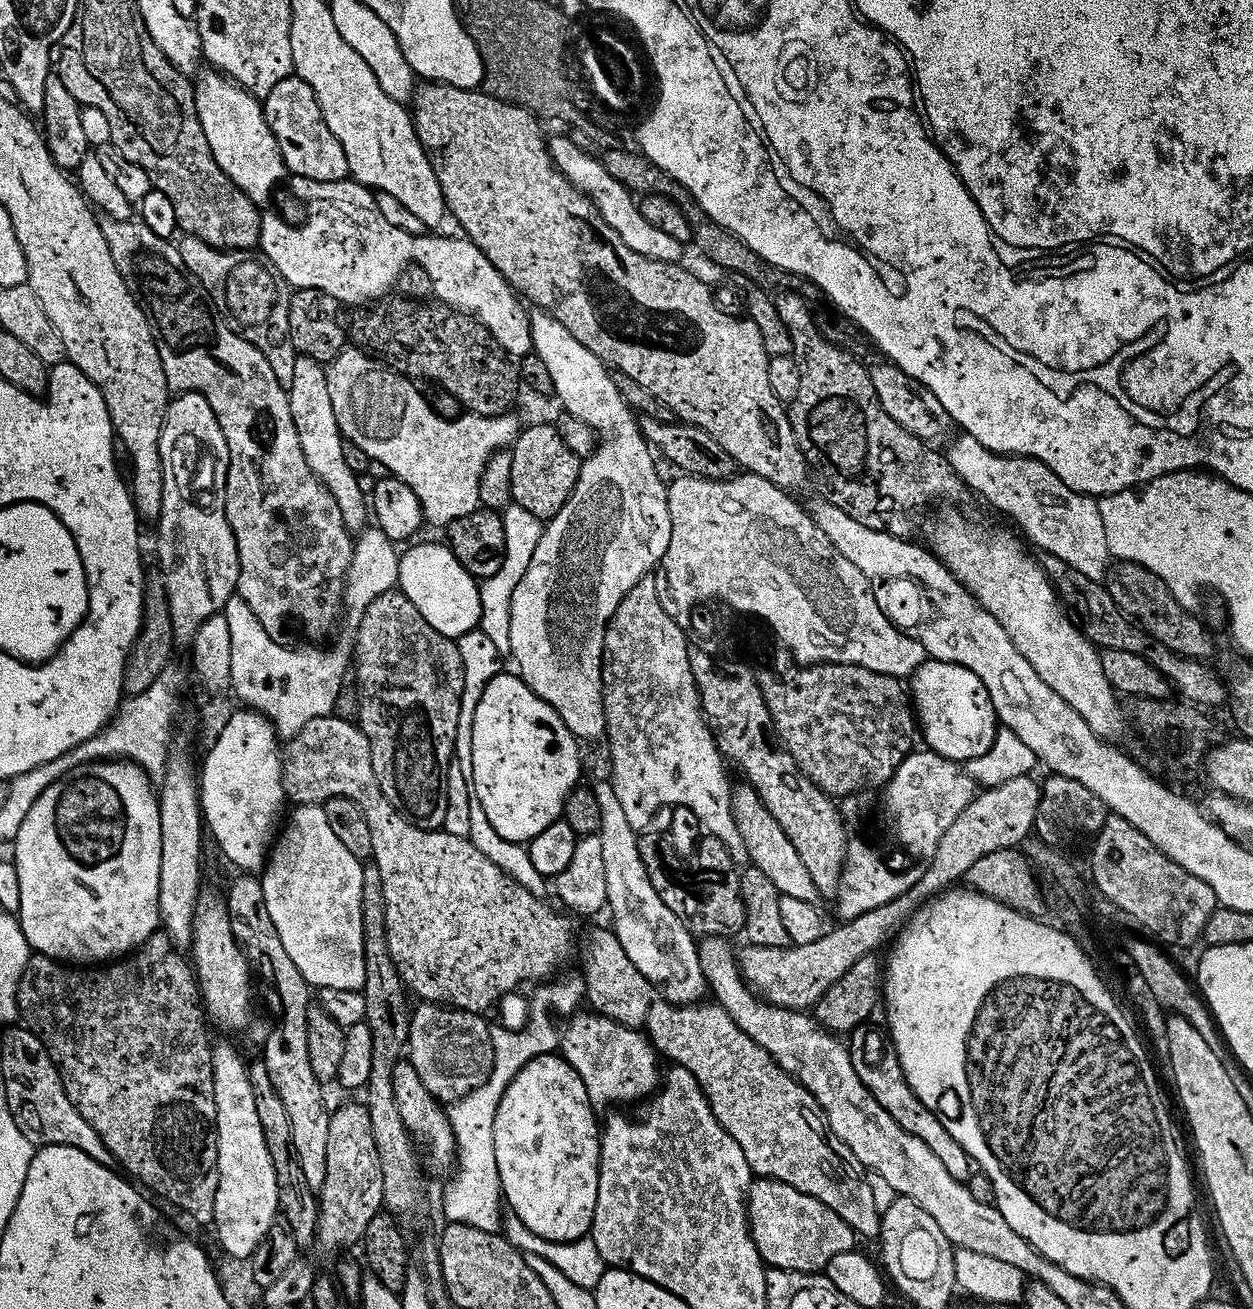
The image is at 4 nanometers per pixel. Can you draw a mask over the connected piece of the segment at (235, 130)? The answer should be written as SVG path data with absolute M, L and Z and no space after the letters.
M207 70L199 73L200 81L195 81L196 89L196 113L202 122L202 134L206 134L206 142L210 142L210 154L214 154L214 162L222 166L222 170L228 177L243 190L249 198L258 206L264 206L272 187L285 179L286 169L284 159L278 150L278 142L270 130L270 126L264 117L264 105L257 97L245 92L235 80L228 79L219 70Z

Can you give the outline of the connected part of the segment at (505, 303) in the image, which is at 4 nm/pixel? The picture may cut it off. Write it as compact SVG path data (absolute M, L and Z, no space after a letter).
M291 175L289 182L291 192L306 204L306 218L300 226L296 226L276 214L263 213L258 245L276 274L289 287L325 290L326 294L343 305L364 306L383 299L383 295L397 285L401 272L411 264L417 265L430 275L435 299L474 317L486 326L509 357L519 358L532 352L532 325L527 310L525 312L518 302L519 297L511 284L467 237L436 236L440 234L430 232L412 235L391 225L378 208L375 193L351 178L320 182L318 179Z

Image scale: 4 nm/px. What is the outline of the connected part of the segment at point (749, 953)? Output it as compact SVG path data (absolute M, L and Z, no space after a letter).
M1031 775L1019 776L985 787L954 820L950 830L946 830L942 842L938 842L938 850L934 850L931 860L927 861L926 874L919 876L916 883L898 898L882 906L874 906L874 910L858 914L858 918L837 923L837 928L829 932L827 929L814 942L792 944L787 948L748 944L744 949L739 949L740 975L748 987L757 996L780 1008L811 1009L822 998L822 994L826 994L826 990L830 990L830 986L834 986L834 982L838 982L838 978L842 978L842 974L846 974L846 970L858 962L858 958L873 955L877 951L875 948L901 927L902 921L913 909L953 887L966 874L966 870L978 862L978 858L990 854L990 850L1023 845L1028 832L1030 836L1033 831L1042 791L1041 785L1035 784L1032 779Z

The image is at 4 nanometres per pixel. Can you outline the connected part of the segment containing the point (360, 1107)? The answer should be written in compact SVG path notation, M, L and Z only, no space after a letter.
M363 1102L344 1104L329 1115L330 1134L326 1137L326 1178L318 1190L320 1213L316 1218L315 1247L324 1252L359 1245L370 1218L382 1211L382 1162L370 1128L368 1106Z

